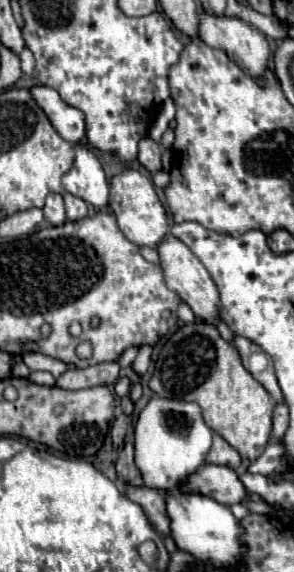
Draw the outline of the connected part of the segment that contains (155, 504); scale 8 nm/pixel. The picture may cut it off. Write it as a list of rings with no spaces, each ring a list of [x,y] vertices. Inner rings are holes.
[[[126,486],[126,494],[132,502],[140,504],[142,510],[146,512],[146,516],[150,518],[152,526],[160,532],[166,534],[170,532],[168,528],[168,516],[166,516],[166,504],[164,504],[164,492],[156,490],[156,492],[144,492],[144,488],[136,488],[136,486]]]

